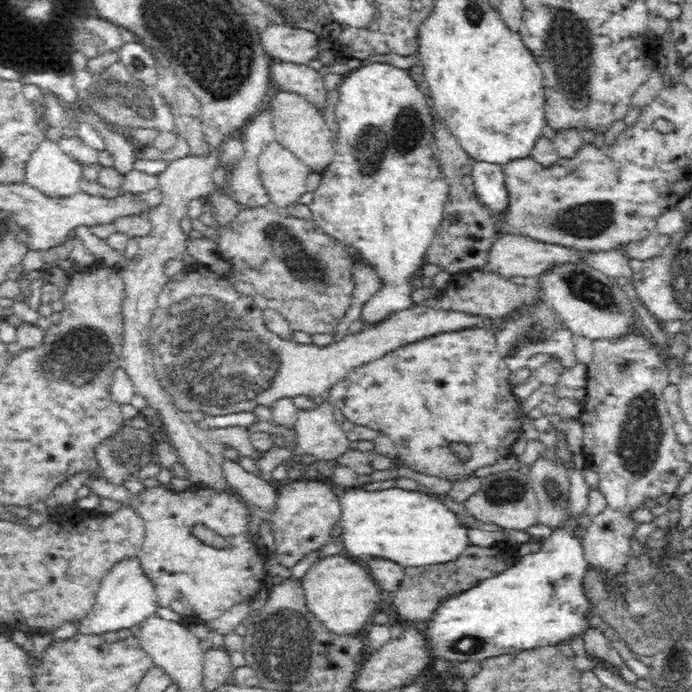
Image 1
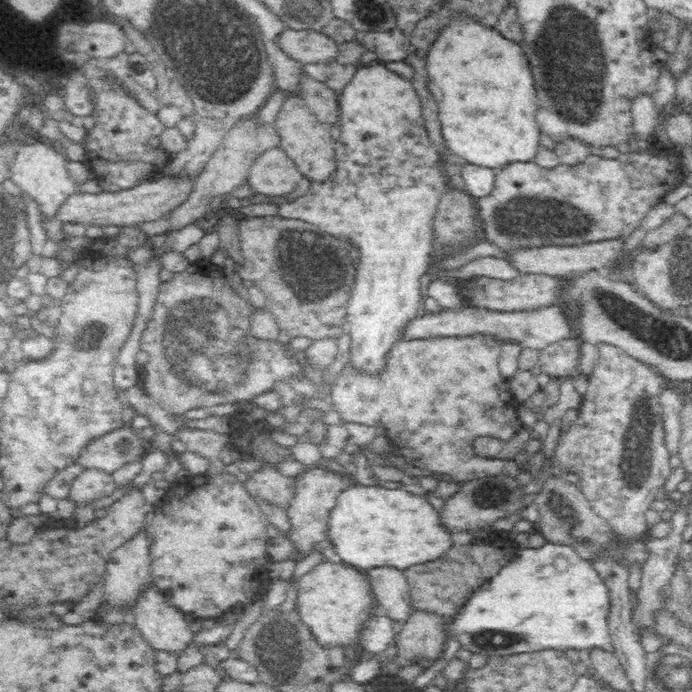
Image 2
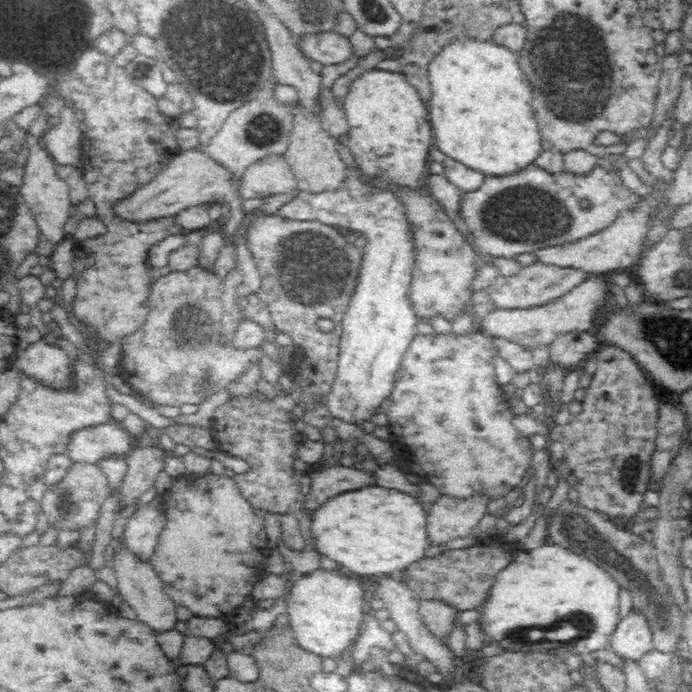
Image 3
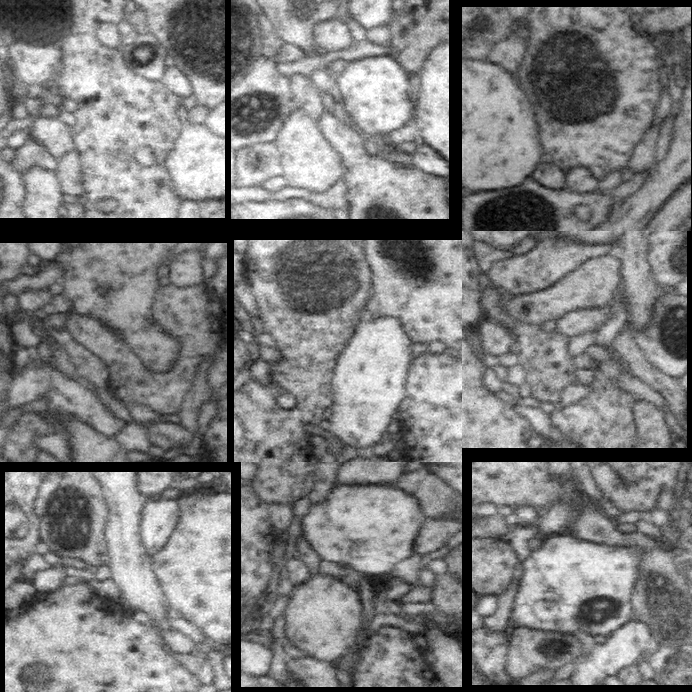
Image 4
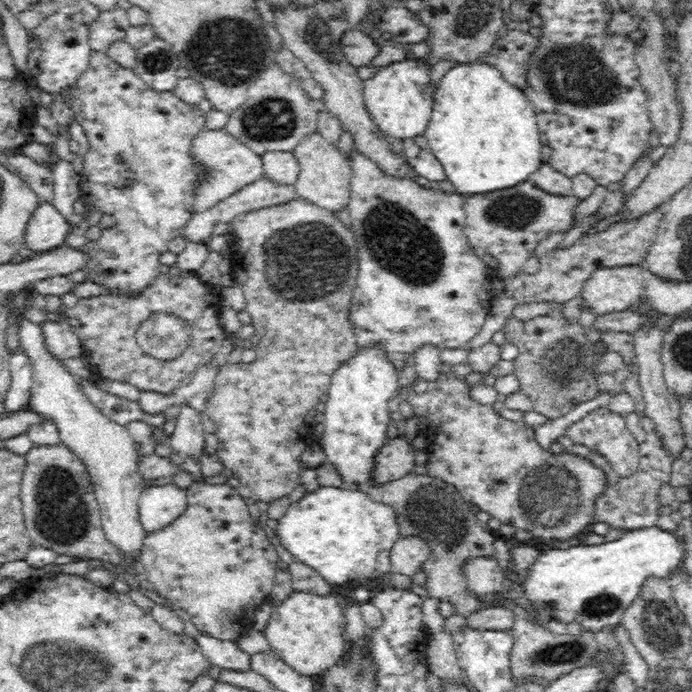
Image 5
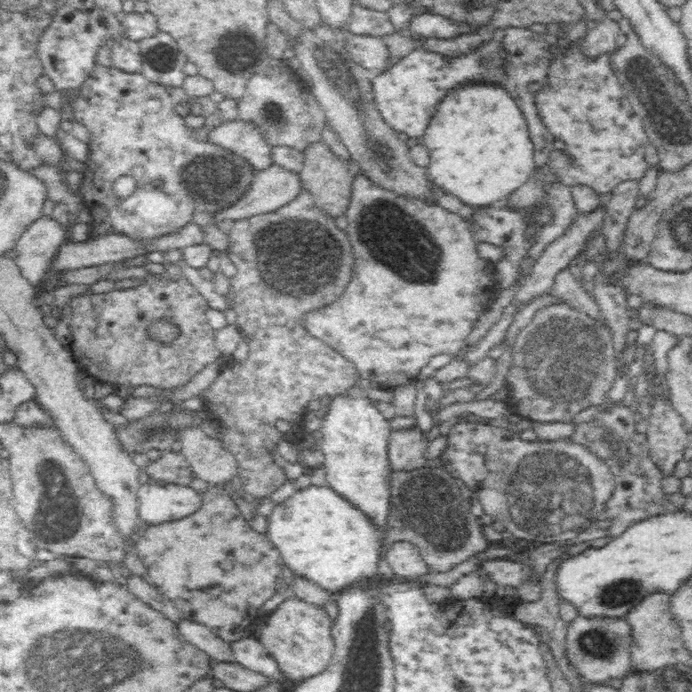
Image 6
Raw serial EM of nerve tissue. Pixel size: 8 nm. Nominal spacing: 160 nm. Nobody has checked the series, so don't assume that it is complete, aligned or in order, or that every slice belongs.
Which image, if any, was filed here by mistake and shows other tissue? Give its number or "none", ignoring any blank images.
none

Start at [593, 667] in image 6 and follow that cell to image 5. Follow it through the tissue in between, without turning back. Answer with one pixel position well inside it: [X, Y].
[536, 654]

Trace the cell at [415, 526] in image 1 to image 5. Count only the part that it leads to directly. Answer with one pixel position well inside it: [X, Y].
[346, 537]

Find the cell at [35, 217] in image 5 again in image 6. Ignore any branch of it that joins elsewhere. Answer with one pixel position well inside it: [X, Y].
[41, 240]

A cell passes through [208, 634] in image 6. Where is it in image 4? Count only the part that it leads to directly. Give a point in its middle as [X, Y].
[254, 659]

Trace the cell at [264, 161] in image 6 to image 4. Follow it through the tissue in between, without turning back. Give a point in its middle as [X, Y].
[200, 167]

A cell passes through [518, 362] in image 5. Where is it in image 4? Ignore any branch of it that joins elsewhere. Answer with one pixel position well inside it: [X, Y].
[545, 356]

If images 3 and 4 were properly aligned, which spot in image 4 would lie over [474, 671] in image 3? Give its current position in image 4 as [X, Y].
[484, 664]

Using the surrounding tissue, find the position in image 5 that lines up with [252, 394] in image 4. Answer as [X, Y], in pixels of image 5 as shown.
[249, 386]

